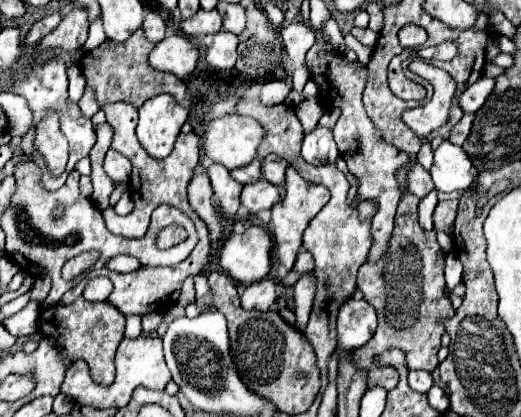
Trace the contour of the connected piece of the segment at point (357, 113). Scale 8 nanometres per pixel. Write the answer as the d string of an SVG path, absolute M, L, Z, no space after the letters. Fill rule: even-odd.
M318 38L316 44L306 52L306 68L308 72L312 72L312 78L316 82L324 82L328 80L332 90L336 92L334 100L324 98L322 94L322 102L326 104L326 108L340 108L342 114L334 126L334 140L338 144L338 150L348 166L348 170L360 180L358 186L358 196L360 198L378 198L378 212L372 218L372 228L370 228L370 236L372 236L372 248L368 250L366 262L378 262L386 250L388 250L388 240L392 236L394 230L394 214L396 214L396 206L400 200L400 190L398 184L394 180L394 172L408 162L408 154L406 152L398 152L394 146L384 146L384 142L376 140L376 132L372 122L366 116L364 104L362 104L362 92L368 84L368 66L354 66L354 64L344 64L342 62L342 54L334 52L332 44L326 38ZM324 52L324 54L320 54ZM314 66L324 66L326 70L322 74L314 76Z

